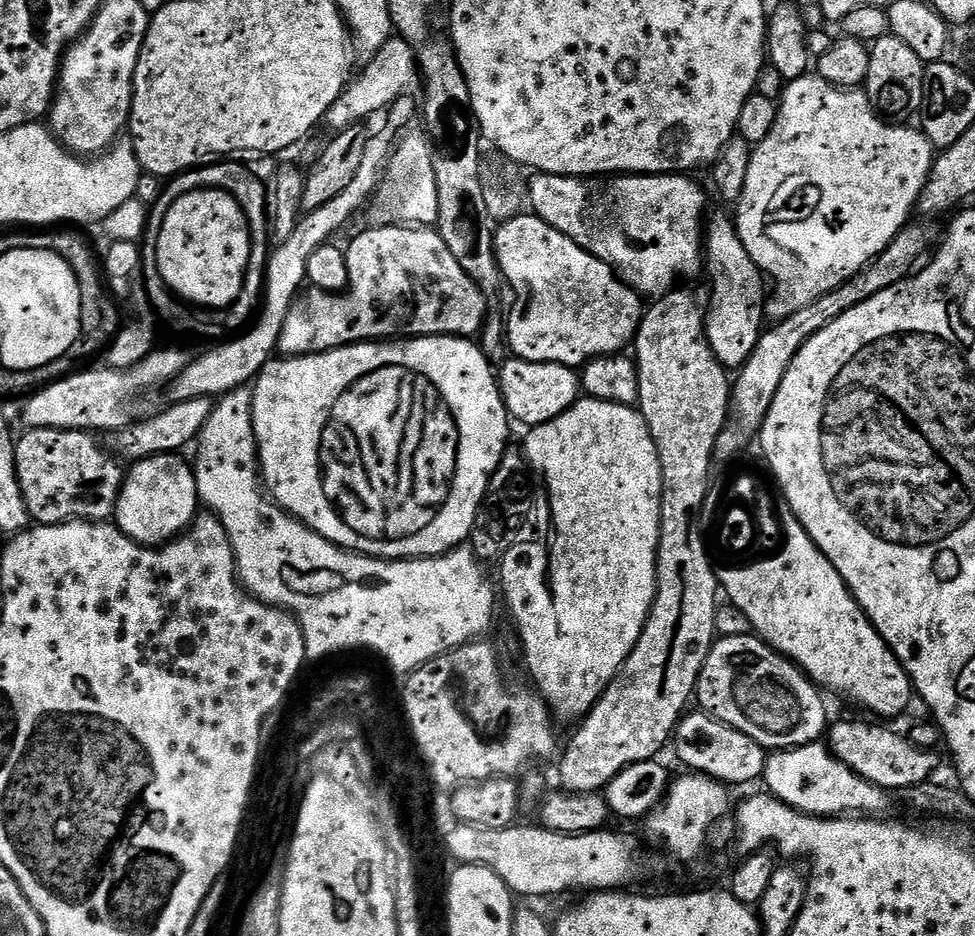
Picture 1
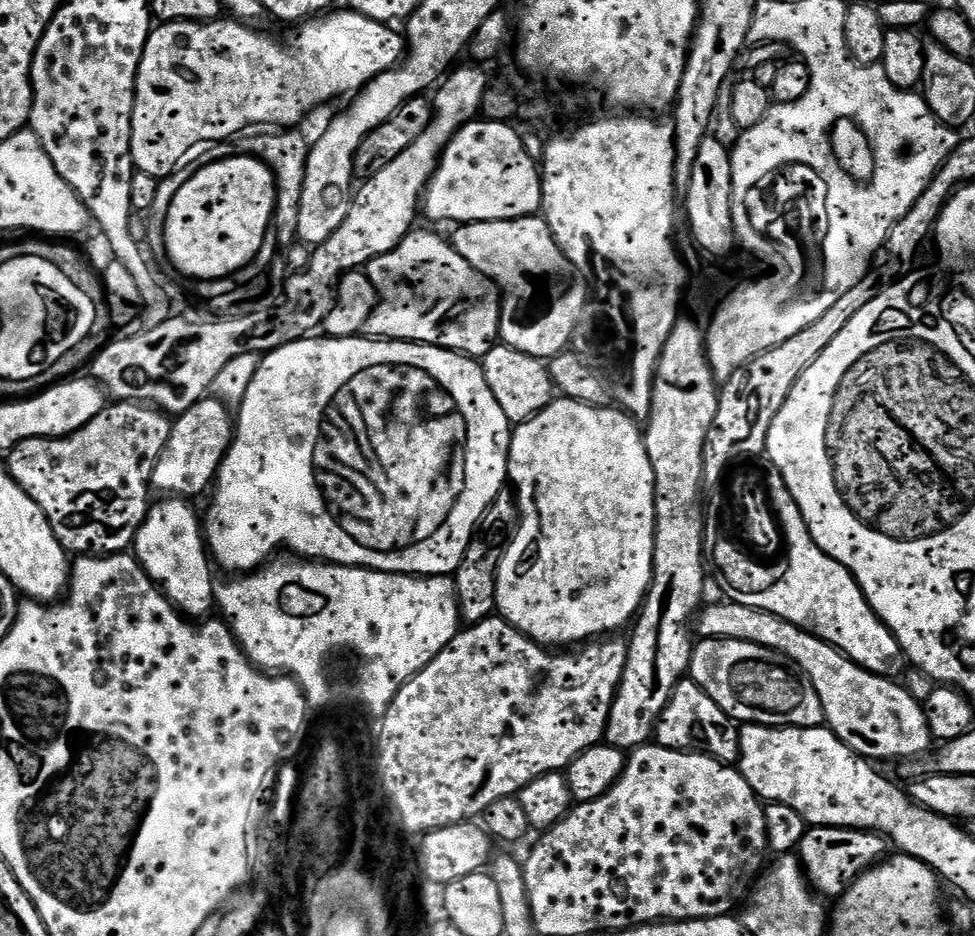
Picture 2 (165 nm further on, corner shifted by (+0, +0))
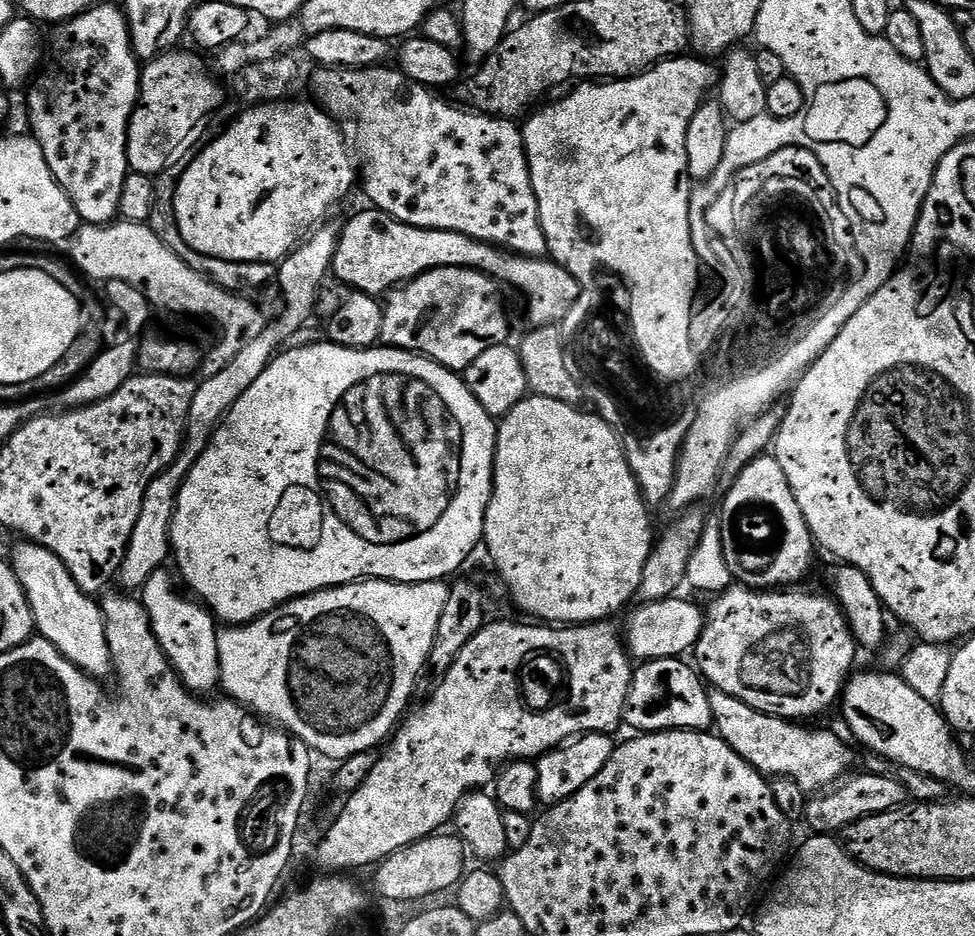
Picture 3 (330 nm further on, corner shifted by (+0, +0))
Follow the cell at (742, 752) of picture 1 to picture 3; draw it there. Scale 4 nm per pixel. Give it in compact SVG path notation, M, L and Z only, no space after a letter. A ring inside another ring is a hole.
M671 656L665 660L649 660L641 663L633 671L632 685L628 701L624 707L625 725L636 728L637 733L646 732L674 732L677 730L687 730L689 732L702 732L713 727L712 710L710 708L709 689L702 679L699 671L691 663L687 664L687 659Z

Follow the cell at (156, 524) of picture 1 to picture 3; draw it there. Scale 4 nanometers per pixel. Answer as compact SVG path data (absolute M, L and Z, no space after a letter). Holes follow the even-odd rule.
M168 570L155 572L142 589L142 603L148 611L158 642L162 646L172 669L193 694L212 694L221 687L220 659L218 658L218 621L203 603L187 600L176 589L177 581Z

